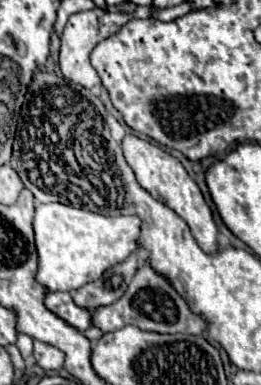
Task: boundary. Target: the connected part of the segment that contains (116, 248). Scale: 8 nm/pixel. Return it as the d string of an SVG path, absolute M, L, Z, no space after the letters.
M36 202L34 234L38 250L36 280L48 290L70 292L98 280L108 268L126 260L138 246L140 220L136 216L100 216L64 204Z

